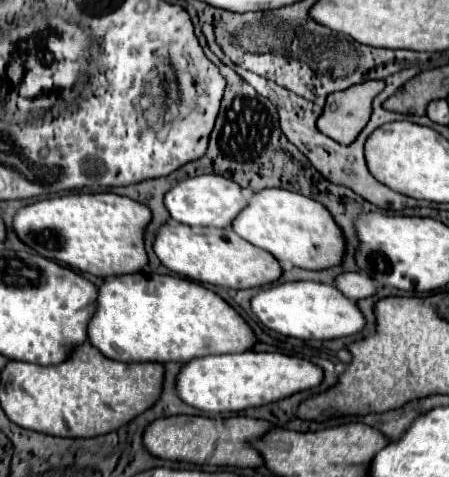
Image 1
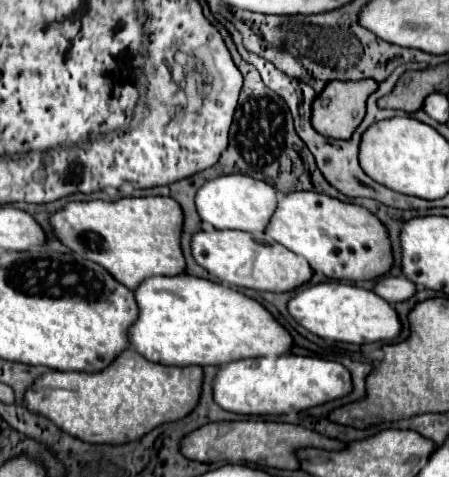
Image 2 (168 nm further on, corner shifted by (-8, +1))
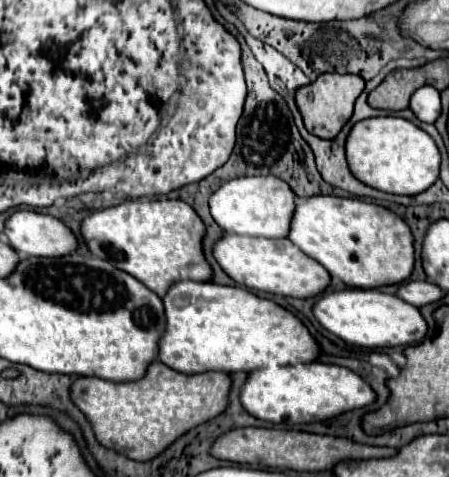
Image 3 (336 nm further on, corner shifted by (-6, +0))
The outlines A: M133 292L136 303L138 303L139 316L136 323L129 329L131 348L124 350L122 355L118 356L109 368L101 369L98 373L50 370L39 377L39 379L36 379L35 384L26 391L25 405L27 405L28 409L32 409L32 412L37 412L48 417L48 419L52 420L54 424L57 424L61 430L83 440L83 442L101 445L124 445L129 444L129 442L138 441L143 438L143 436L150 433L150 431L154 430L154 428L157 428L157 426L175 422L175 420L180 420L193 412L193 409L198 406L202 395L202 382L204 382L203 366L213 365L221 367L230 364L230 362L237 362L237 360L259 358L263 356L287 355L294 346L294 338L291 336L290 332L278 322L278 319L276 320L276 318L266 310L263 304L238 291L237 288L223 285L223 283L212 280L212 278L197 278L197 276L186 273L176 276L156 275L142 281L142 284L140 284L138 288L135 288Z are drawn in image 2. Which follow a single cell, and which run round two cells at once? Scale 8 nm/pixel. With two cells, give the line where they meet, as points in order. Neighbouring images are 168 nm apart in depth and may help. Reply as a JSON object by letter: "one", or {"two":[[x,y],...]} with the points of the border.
{"A":{"two":[[131,347],[148,359],[158,363],[180,366],[194,364],[201,367]]}}

